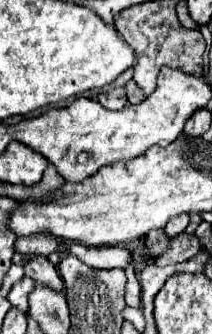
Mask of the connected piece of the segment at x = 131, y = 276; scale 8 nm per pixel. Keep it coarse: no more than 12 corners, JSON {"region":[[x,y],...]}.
{"region":[[136,260],[125,269],[127,306],[141,307],[141,286],[135,272]]}

